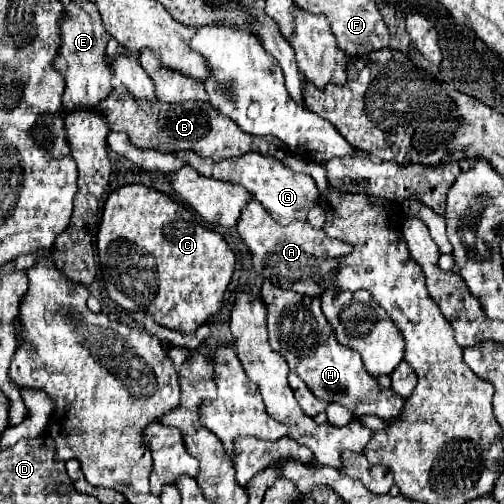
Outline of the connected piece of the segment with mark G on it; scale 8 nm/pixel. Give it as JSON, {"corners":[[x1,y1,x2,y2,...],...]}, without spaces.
{"corners":[[179,152,179,158,183,158,187,164,191,164,197,172,203,176,213,176,223,182,233,182,245,186,253,198,257,198,269,214,279,222,279,224,289,224,295,220,305,220,307,212,319,204,319,190,315,186,315,180,307,174,295,174,287,166,283,166,279,160,273,156,259,156,257,152,249,152,247,156,231,158,231,160,203,160,195,152]]}

